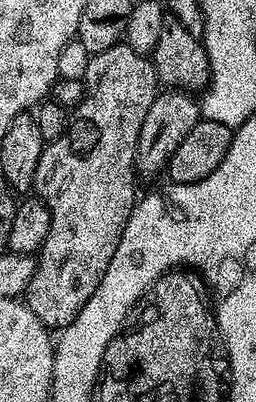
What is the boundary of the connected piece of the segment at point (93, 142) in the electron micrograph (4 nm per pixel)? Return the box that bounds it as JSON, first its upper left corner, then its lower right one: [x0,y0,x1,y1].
[26,44,158,332]

